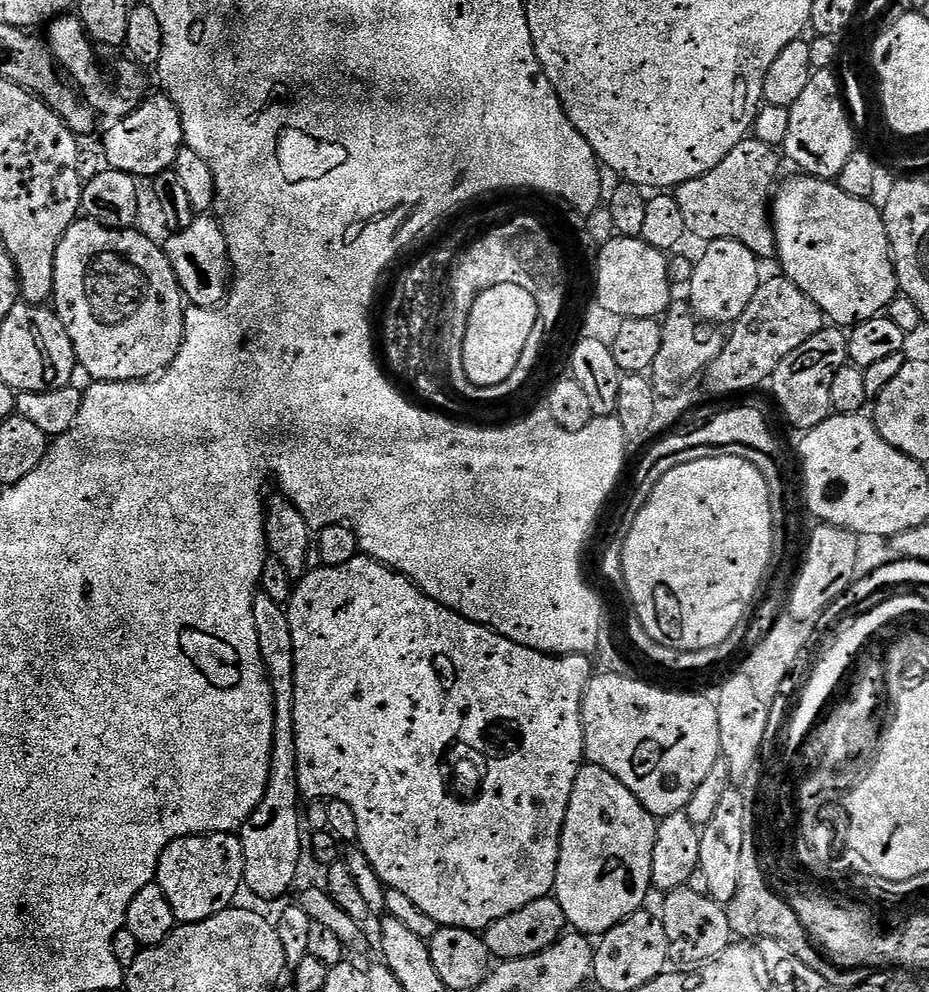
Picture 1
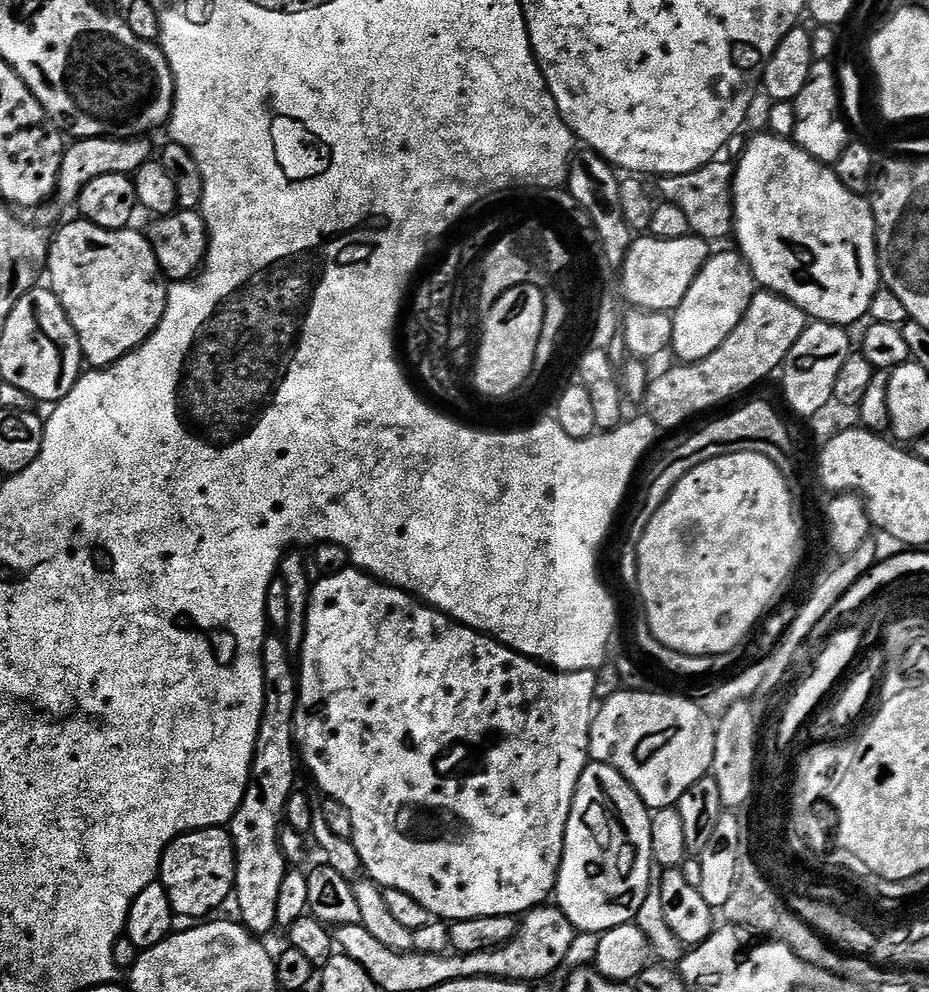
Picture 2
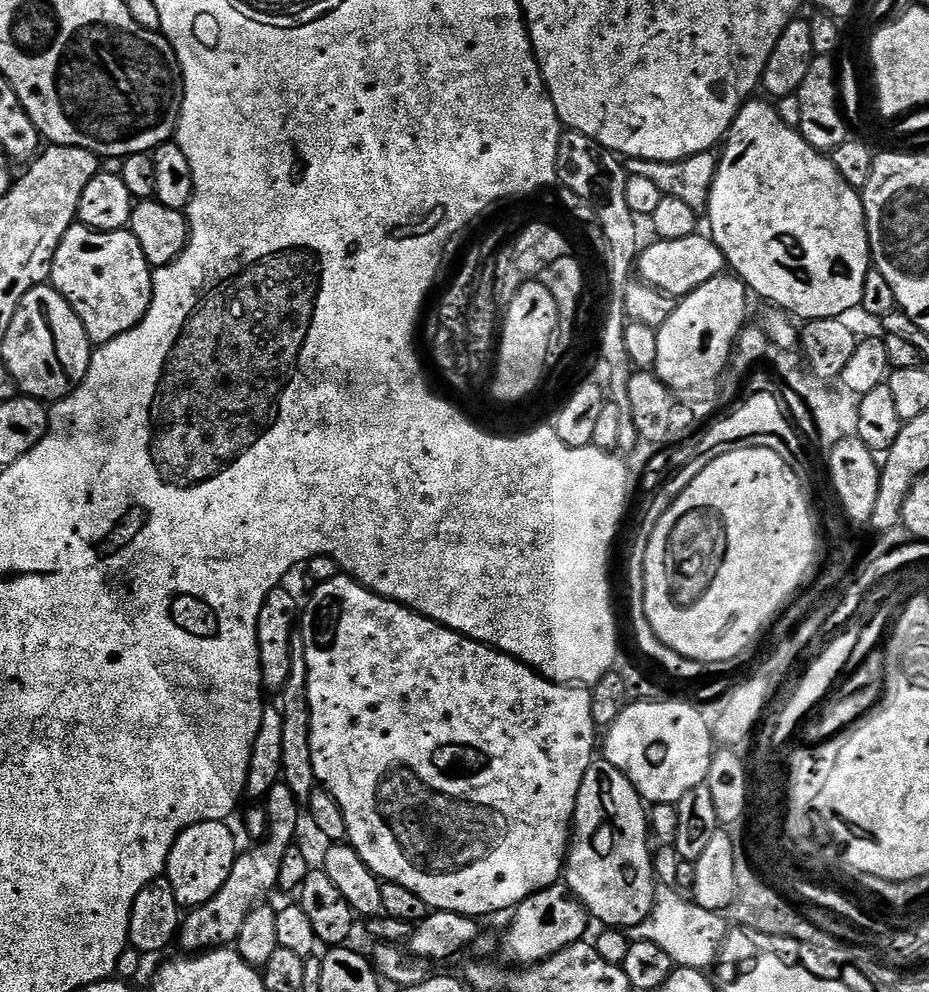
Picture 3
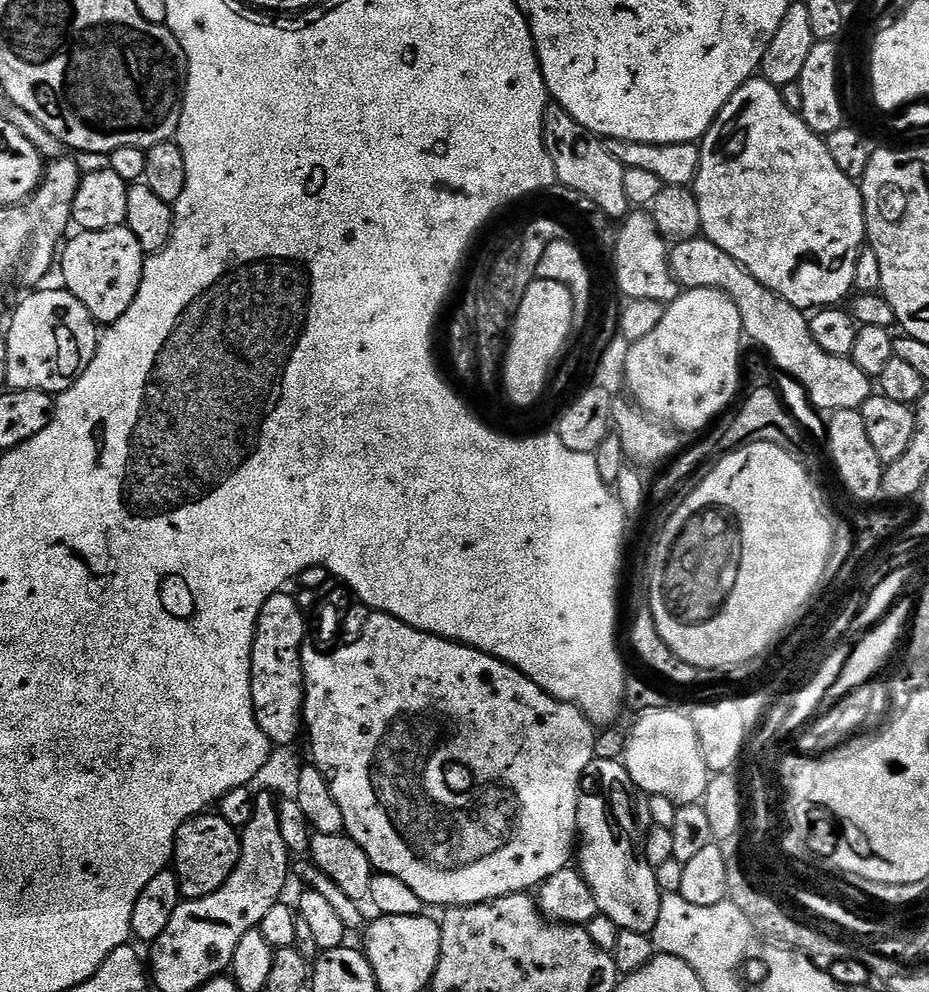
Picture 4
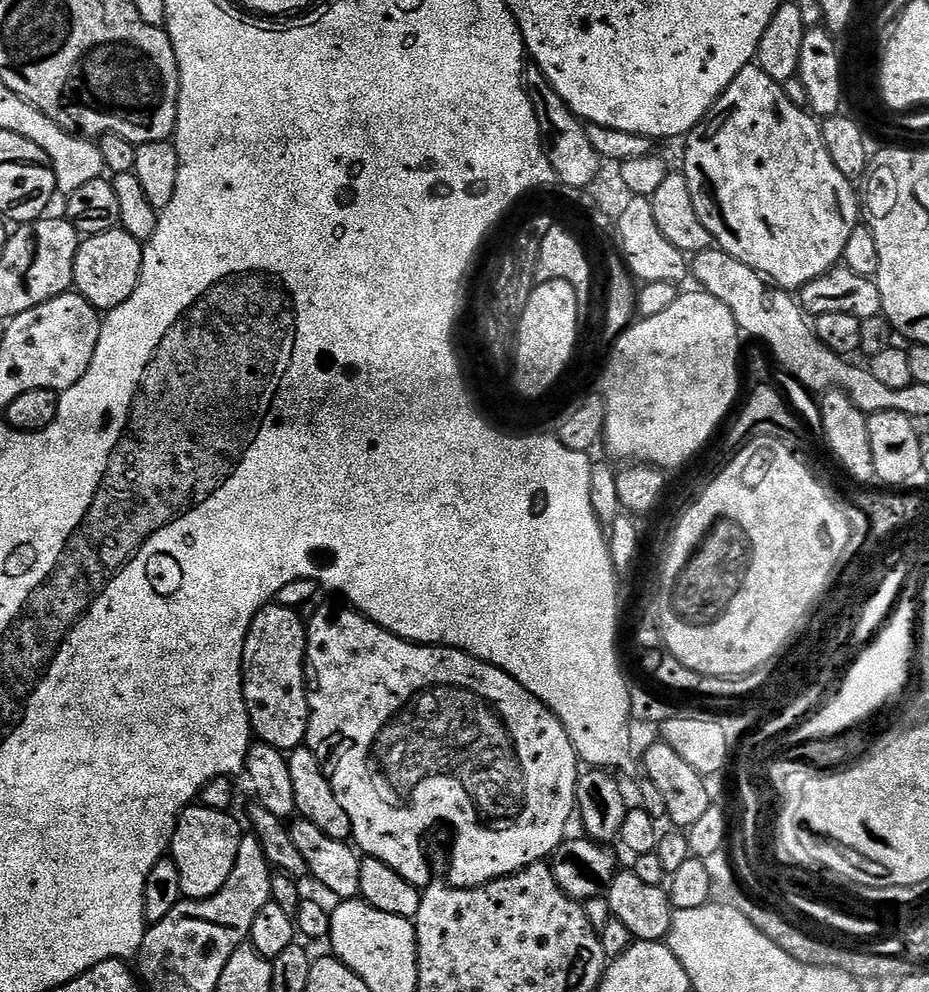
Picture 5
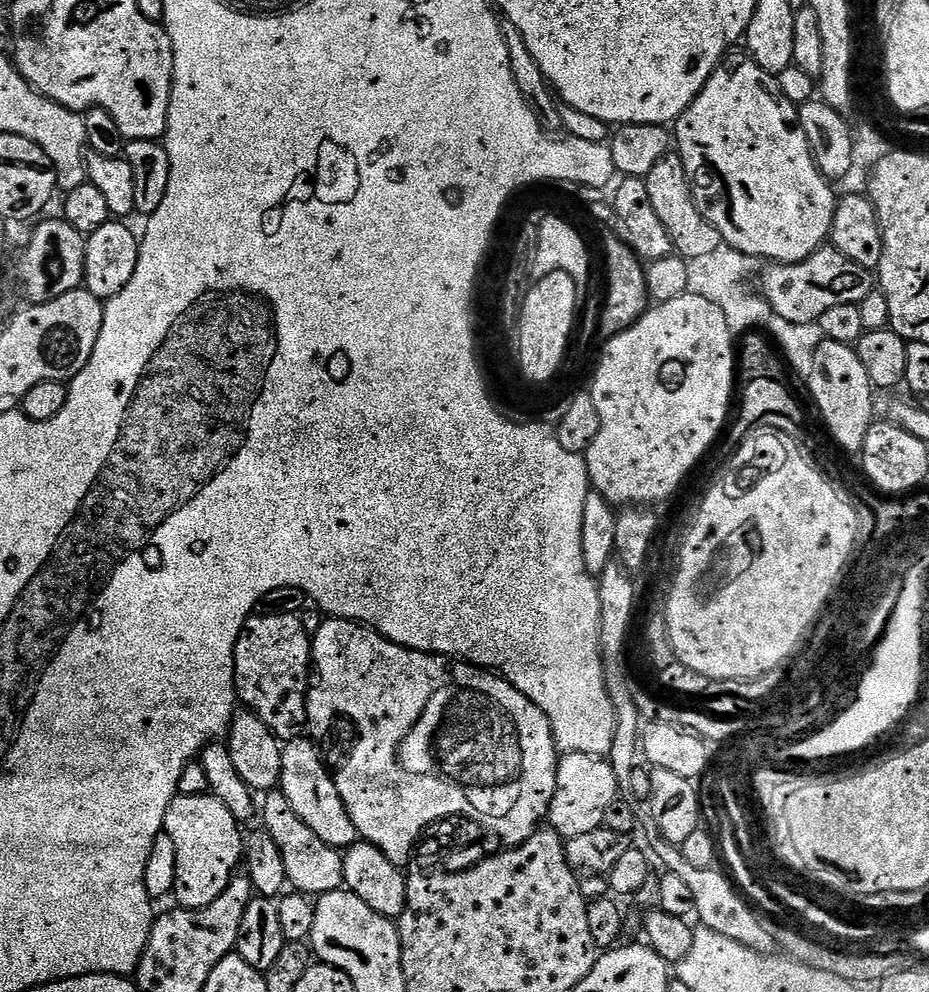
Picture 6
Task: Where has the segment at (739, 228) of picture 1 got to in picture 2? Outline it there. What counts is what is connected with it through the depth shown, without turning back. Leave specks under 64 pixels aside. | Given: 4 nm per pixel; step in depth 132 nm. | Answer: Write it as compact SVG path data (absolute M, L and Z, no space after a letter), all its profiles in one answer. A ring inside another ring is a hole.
M725 158L711 160L698 170L690 170L690 174L674 174L659 177L659 199L670 206L678 206L688 223L691 235L700 236L703 240L715 242L733 235L732 227L732 174L733 161Z

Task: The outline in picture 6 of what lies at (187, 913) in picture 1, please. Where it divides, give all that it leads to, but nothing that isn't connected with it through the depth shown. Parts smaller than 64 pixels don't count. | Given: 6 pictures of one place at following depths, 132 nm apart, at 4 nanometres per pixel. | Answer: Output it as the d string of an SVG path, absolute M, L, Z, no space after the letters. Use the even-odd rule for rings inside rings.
M178 794L172 799L166 810L163 835L169 836L174 841L174 854L178 854L174 900L179 907L205 908L210 906L210 902L214 902L214 898L218 898L218 894L222 894L222 890L226 890L232 877L237 875L239 868L236 867L241 867L242 864L244 836L240 828L241 825L234 818L234 814L230 814L230 810L226 810L226 806L222 806L222 802L218 802L218 798L214 798L211 794L202 796Z

